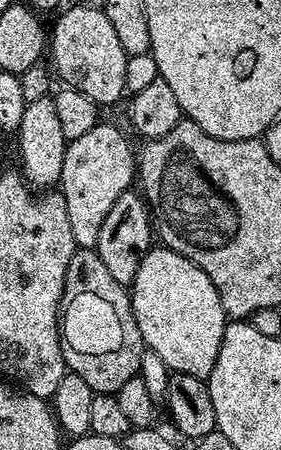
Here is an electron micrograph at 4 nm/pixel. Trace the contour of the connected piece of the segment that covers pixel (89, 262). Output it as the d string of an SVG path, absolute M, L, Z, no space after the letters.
M75 248L62 292L62 354L67 370L80 375L95 395L117 394L128 379L139 376L144 346L130 298L127 286L116 283L97 251Z

